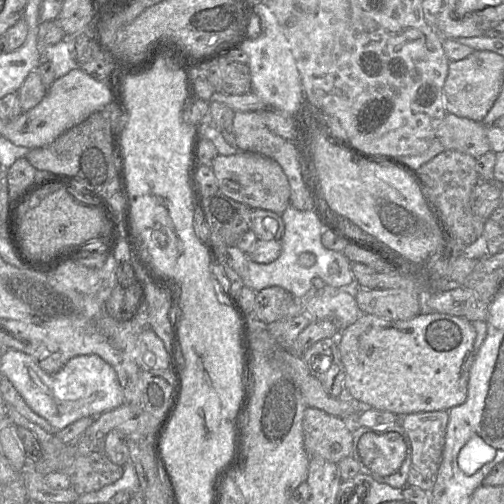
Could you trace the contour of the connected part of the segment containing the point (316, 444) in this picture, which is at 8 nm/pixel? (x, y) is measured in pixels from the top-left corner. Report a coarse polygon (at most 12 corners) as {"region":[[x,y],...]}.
{"region":[[307,407],[309,457],[338,464],[351,456],[349,420]]}

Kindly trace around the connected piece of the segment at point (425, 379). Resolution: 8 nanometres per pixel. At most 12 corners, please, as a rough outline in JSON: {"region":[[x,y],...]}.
{"region":[[361,314],[344,391],[399,418],[467,398],[471,322]]}

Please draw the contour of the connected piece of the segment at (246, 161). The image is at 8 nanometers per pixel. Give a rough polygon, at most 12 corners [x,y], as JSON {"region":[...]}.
{"region":[[218,154],[219,191],[250,209],[281,215],[288,179],[269,157]]}

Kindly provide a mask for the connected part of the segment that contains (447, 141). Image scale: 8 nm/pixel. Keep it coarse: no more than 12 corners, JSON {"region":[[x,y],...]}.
{"region":[[446,113],[436,138],[475,159],[491,150],[483,123]]}

